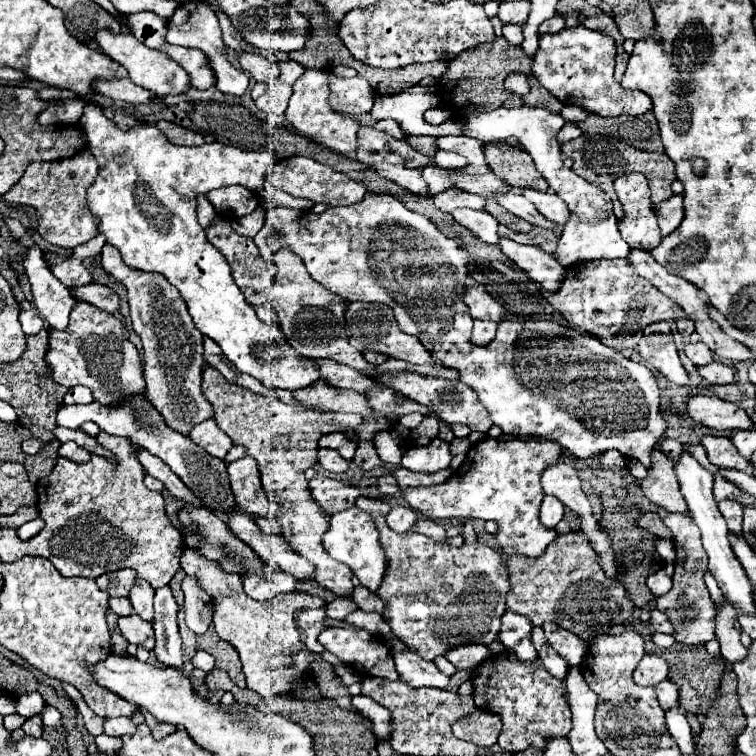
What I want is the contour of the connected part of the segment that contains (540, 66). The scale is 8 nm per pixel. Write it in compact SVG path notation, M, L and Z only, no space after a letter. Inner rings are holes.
M577 26L563 28L557 34L547 34L539 38L539 50L535 54L533 72L541 86L547 88L553 96L557 96L563 104L575 104L605 118L621 114L639 116L651 110L653 102L647 94L623 90L623 86L613 78L613 66L615 40L603 32Z

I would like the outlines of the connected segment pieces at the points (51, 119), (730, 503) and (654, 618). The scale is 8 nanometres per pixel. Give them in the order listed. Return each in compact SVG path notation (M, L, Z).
M65 100L63 104L51 102L49 108L39 116L41 124L75 124L83 116L83 100Z
M721 500L719 510L727 522L727 528L733 536L741 536L741 520L743 520L743 506L737 500Z
M651 610L651 618L649 618L649 624L655 632L667 632L671 634L671 622L667 620L667 616L663 616L663 612L659 610Z

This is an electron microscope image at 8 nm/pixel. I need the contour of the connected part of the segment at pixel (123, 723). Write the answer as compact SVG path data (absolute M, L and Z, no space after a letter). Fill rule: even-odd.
M121 716L121 718L107 718L105 720L105 734L107 736L125 736L125 734L131 734L131 732L135 732L135 722L131 720L131 718L125 718L125 716Z

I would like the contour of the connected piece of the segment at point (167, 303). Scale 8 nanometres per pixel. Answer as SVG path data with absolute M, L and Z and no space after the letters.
M111 244L103 246L101 262L103 268L127 288L133 330L143 344L147 398L155 404L155 408L159 408L161 416L167 420L167 424L171 424L171 428L189 434L195 424L213 416L213 408L201 392L201 372L205 366L203 334L195 328L177 288L167 284L163 276L131 272L131 268L123 264L119 250Z

